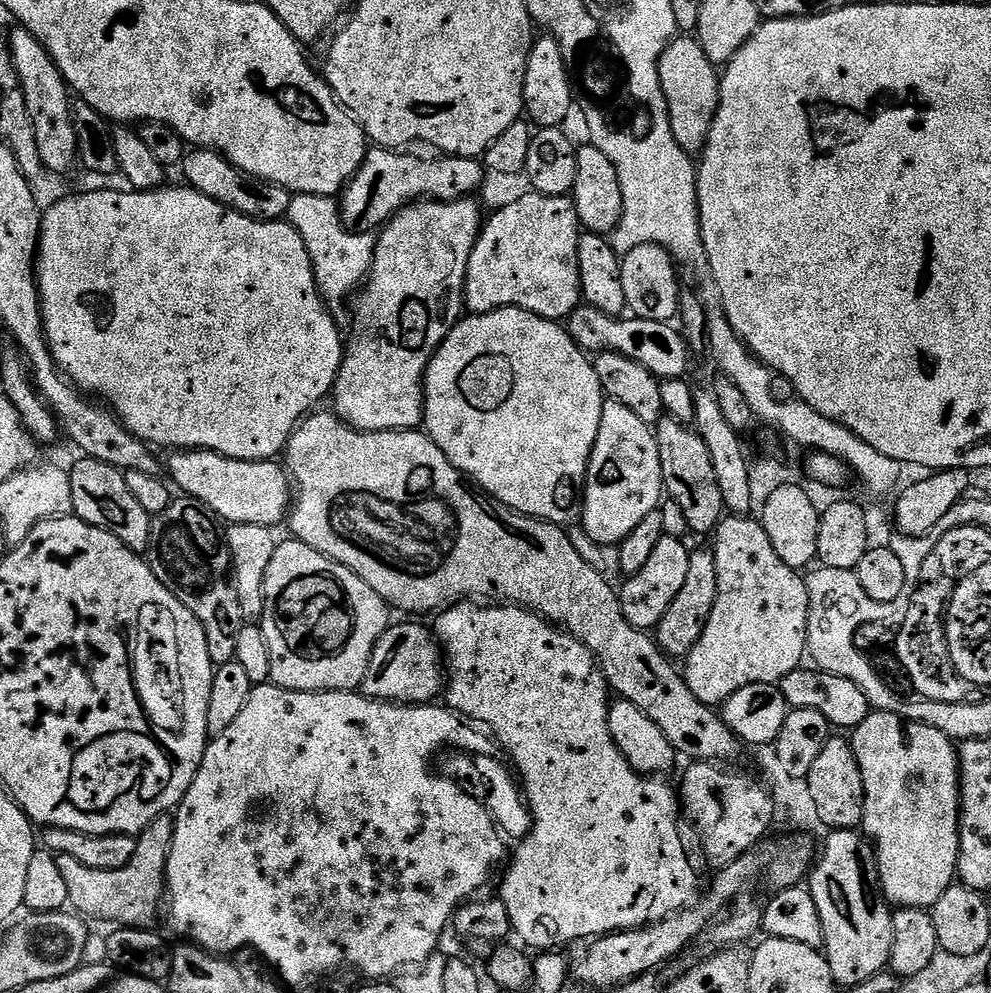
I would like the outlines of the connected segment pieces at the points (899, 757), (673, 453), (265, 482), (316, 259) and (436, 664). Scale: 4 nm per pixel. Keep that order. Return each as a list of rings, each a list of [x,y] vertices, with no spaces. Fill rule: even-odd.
[[[873,711],[871,715],[868,715],[864,721],[858,725],[850,736],[850,743],[852,750],[856,755],[858,766],[861,768],[862,782],[865,788],[865,806],[864,806],[864,821],[862,828],[869,837],[874,838],[874,847],[876,849],[876,864],[880,867],[880,888],[884,891],[884,896],[887,898],[889,905],[896,908],[922,908],[925,910],[931,910],[933,906],[938,902],[938,898],[942,898],[942,894],[946,894],[946,890],[951,888],[954,881],[957,879],[958,873],[956,867],[960,861],[960,758],[958,755],[957,745],[954,743],[951,736],[942,734],[942,730],[934,730],[934,726],[926,726],[925,724],[917,724],[914,720],[905,720],[903,715],[897,714],[895,711]]]
[[[671,418],[661,420],[655,425],[654,431],[667,499],[682,506],[689,533],[715,533],[726,515],[726,509],[722,502],[722,490],[718,490],[718,478],[714,478],[714,462],[710,462],[710,450],[706,442],[702,442],[695,427],[680,424]]]
[[[176,450],[166,460],[171,483],[181,488],[185,497],[200,501],[213,517],[228,524],[253,524],[272,528],[285,523],[294,500],[294,488],[283,467],[271,460],[235,460],[217,452]]]
[[[293,195],[286,220],[294,230],[298,230],[298,234],[302,234],[302,242],[306,246],[314,270],[316,288],[324,299],[328,313],[337,322],[343,321],[344,303],[347,302],[348,295],[350,300],[372,271],[376,236],[347,228],[340,220],[340,205],[331,196]]]
[[[393,623],[378,638],[362,685],[363,695],[394,704],[430,704],[446,688],[446,657],[431,627]]]

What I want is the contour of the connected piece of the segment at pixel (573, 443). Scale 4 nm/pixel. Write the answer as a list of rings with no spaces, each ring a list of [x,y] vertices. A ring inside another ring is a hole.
[[[499,308],[493,312],[468,314],[457,320],[440,349],[433,354],[428,368],[424,371],[424,423],[423,431],[436,443],[438,450],[459,472],[463,472],[469,481],[475,482],[494,500],[501,500],[506,507],[524,516],[534,516],[550,524],[568,526],[571,520],[579,521],[582,516],[582,493],[584,481],[588,478],[588,463],[598,438],[598,426],[602,422],[602,410],[606,406],[606,397],[598,382],[596,365],[586,355],[583,348],[573,340],[567,327],[555,320],[535,316],[521,308]]]

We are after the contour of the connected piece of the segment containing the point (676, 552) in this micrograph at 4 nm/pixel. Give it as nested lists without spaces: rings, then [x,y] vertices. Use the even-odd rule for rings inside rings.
[[[663,535],[658,546],[654,547],[654,552],[646,561],[646,566],[637,573],[629,575],[624,581],[624,589],[619,589],[620,609],[630,622],[630,626],[641,630],[655,629],[660,623],[660,619],[670,610],[674,598],[678,598],[678,590],[686,582],[686,570],[690,570],[690,548],[684,545],[683,539],[675,536]]]

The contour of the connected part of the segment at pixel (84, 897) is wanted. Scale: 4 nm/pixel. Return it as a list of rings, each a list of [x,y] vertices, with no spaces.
[[[168,814],[160,816],[140,833],[134,856],[120,869],[91,868],[84,866],[76,858],[57,855],[58,870],[66,882],[68,904],[89,921],[109,920],[112,926],[125,928],[148,928],[155,925],[152,923],[160,908],[162,912],[162,901],[166,896],[168,851],[173,834],[173,817]]]

